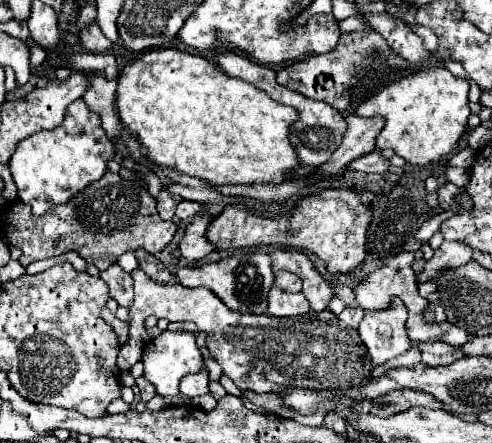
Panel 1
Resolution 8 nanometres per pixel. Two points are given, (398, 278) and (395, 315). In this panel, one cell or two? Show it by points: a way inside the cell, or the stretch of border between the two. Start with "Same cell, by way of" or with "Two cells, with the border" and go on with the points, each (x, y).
Two cells, with the border (365, 309), (385, 310), (391, 305), (393, 297), (400, 298), (406, 305), (406, 310), (408, 310), (408, 321), (406, 322), (407, 335), (413, 343)

